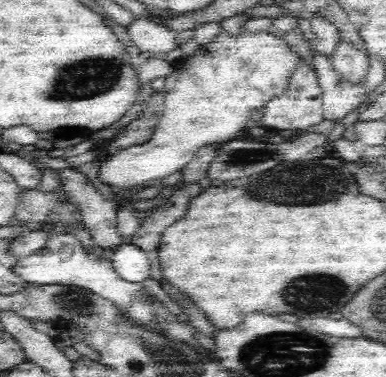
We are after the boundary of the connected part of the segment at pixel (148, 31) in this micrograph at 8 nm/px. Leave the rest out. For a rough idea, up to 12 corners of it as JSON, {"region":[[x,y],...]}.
{"region":[[137,18],[120,34],[141,51],[171,53],[177,33]]}

